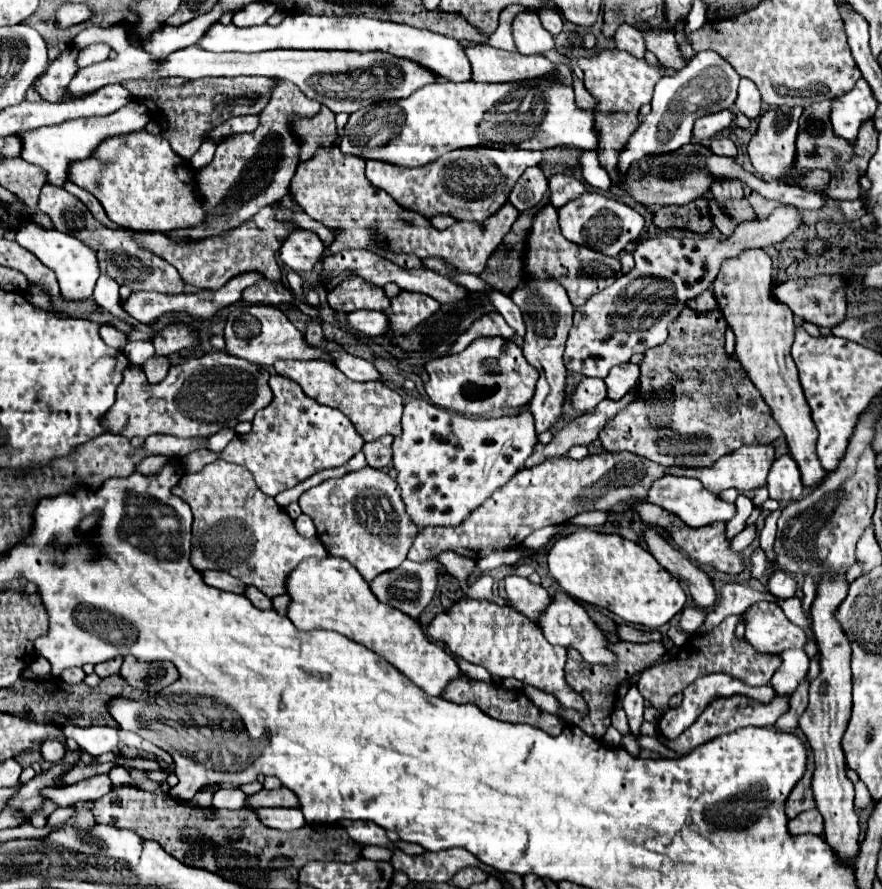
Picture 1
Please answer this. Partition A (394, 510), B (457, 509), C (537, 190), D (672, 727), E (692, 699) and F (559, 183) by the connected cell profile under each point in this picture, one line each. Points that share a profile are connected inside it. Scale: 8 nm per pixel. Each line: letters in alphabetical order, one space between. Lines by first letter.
A
B
C
D E
F

